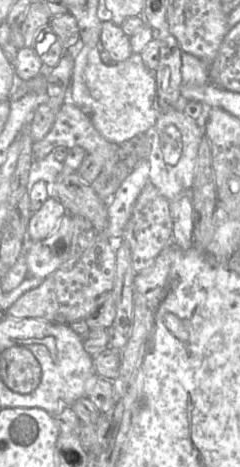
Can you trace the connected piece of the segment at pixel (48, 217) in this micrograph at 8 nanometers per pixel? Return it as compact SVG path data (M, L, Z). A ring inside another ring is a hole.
M48 197L42 207L30 217L27 228L29 240L38 241L51 235L65 214L66 209L59 200Z

